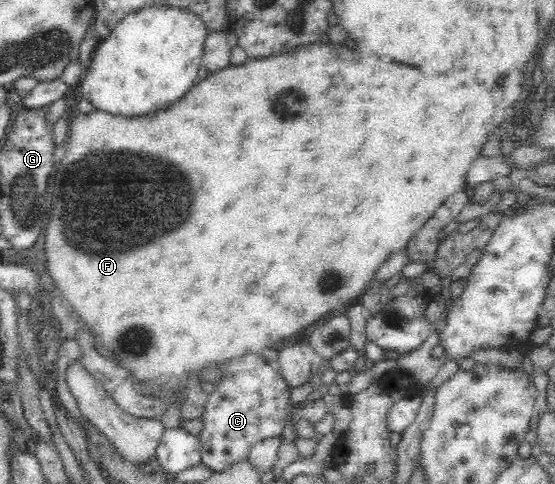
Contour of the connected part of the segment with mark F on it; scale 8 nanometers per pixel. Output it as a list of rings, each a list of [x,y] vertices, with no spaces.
[[[312,42],[209,72],[205,79],[198,79],[182,97],[164,109],[132,117],[98,108],[89,113],[75,111],[69,119],[64,142],[66,153],[50,180],[54,201],[52,217],[44,229],[44,251],[48,255],[46,269],[62,298],[66,297],[66,303],[92,326],[98,338],[102,338],[105,348],[112,352],[112,359],[134,372],[137,382],[146,378],[156,380],[166,390],[186,386],[193,371],[218,367],[246,353],[274,349],[277,343],[333,309],[346,309],[359,300],[380,265],[392,253],[407,247],[448,197],[467,187],[466,177],[472,163],[482,156],[482,147],[490,133],[510,115],[516,101],[522,97],[524,81],[530,77],[532,69],[530,63],[526,63],[512,87],[506,81],[498,87],[494,83],[492,87],[482,87],[476,81],[470,89],[468,83],[456,85],[452,73],[428,75],[422,67],[364,55],[362,51],[344,45]]]

